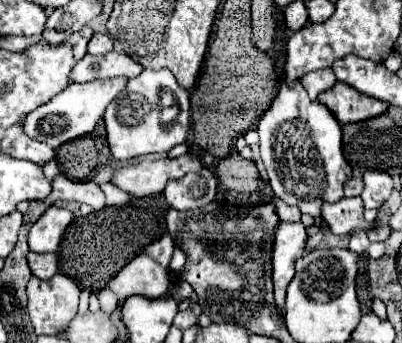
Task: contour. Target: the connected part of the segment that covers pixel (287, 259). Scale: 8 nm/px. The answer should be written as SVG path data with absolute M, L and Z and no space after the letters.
M280 222L272 242L272 280L274 298L284 308L284 294L288 282L294 278L294 264L306 250L306 228L300 222Z

